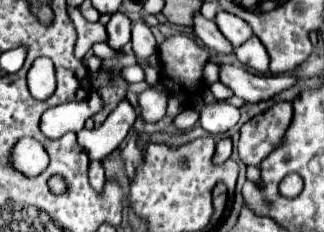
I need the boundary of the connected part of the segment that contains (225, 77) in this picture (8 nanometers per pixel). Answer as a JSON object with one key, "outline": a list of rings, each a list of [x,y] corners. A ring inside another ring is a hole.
{"outline":[[[219,65],[219,81],[227,85],[237,97],[249,101],[249,103],[259,103],[267,101],[273,95],[281,93],[283,89],[289,89],[297,79],[287,77],[287,75],[257,75],[253,71],[247,71],[243,67],[235,65]]]}

